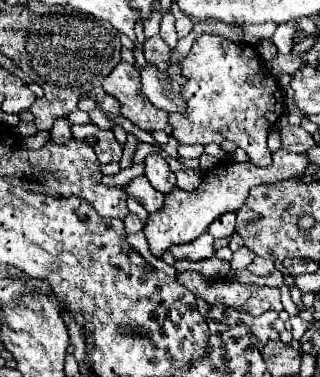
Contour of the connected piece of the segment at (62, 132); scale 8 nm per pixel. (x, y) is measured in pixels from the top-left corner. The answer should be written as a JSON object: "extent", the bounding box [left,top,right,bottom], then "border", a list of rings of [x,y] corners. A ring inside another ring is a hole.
{"extent":[50,118,72,144],"border":[[[68,118],[56,120],[54,126],[52,126],[52,130],[50,130],[50,140],[58,142],[58,144],[64,144],[70,138],[72,138],[72,134],[70,134],[70,122],[68,122]]]}

